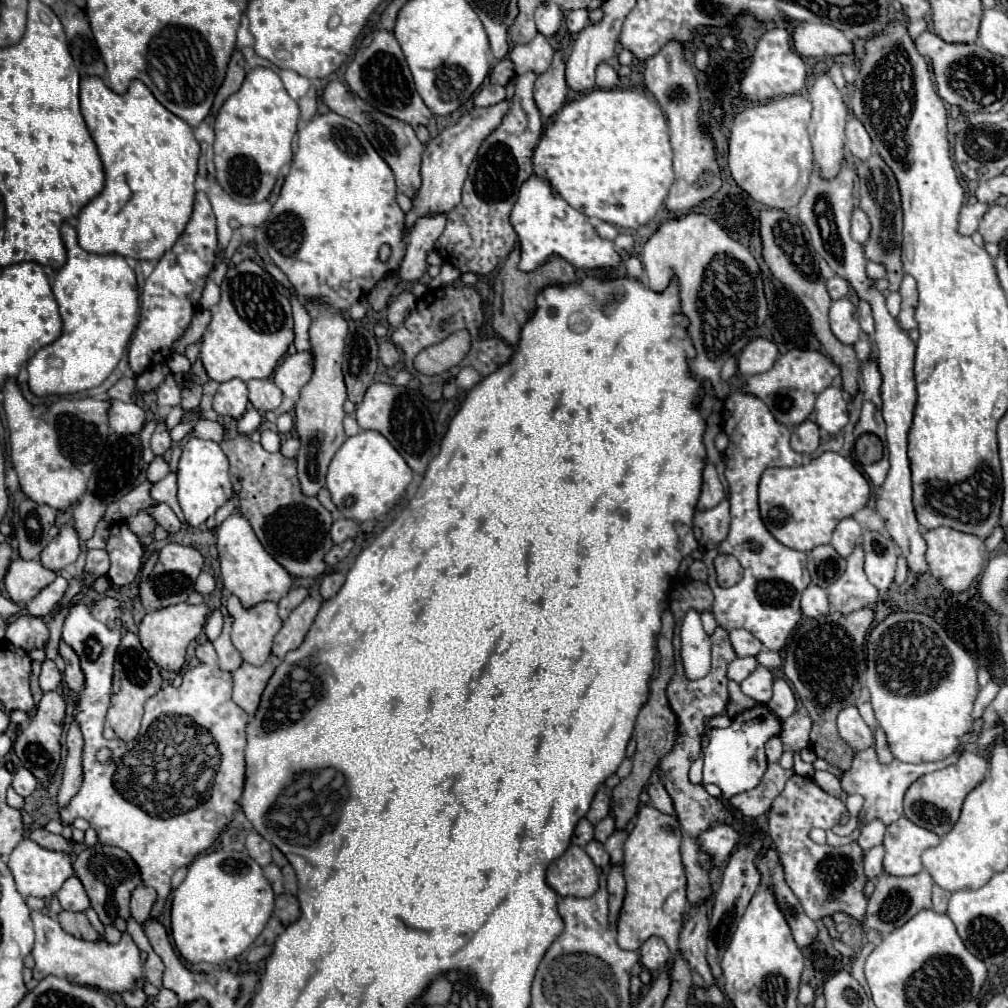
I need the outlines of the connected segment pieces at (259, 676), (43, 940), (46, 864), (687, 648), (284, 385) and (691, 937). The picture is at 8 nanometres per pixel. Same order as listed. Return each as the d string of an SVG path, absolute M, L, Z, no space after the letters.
M275 657L267 659L263 665L255 667L249 663L243 663L235 673L233 673L233 701L245 709L245 713L253 715L259 707L261 693L271 679L273 671L277 669L279 661Z
M41 911L31 913L33 927L35 927L35 945L33 945L33 957L35 957L35 971L33 979L43 979L49 973L55 977L65 977L71 983L95 987L107 993L125 993L133 991L137 987L145 985L145 973L143 973L143 961L139 955L139 949L129 933L123 933L121 941L111 945L103 935L97 941L83 941L77 939L61 929L61 925L51 919L49 915Z
M25 837L9 855L9 871L15 879L17 891L23 897L39 897L39 899L49 899L51 895L55 895L63 881L67 877L73 875L73 865L67 853L57 853L57 851L49 851L39 847L35 841L31 841L29 837Z
M689 609L681 625L681 661L687 679L695 681L709 673L711 667L711 639L703 631L699 613Z
M307 351L283 359L280 374L275 377L275 385L283 391L283 403L281 407L277 407L275 415L293 411L301 387L311 379L311 371L313 371L313 361L311 361L311 353Z
M691 907L685 915L685 923L681 929L679 939L679 951L685 955L685 959L691 965L693 971L693 983L701 989L709 989L715 985L715 977L709 971L709 963L705 959L707 953L707 933L709 933L709 919L707 919L707 907Z

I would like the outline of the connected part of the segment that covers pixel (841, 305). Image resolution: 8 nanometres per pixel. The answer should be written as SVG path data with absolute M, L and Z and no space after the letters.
M839 299L831 303L829 309L829 323L833 335L845 343L845 345L855 345L861 329L859 329L859 319L857 319L857 307L849 299Z

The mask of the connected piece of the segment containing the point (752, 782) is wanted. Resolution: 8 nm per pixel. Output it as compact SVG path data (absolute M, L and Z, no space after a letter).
M757 705L737 715L725 729L711 729L709 745L703 751L703 785L715 783L717 787L721 787L723 799L731 799L733 795L755 789L767 769L763 747L771 737L779 735L779 731L781 721L765 705Z

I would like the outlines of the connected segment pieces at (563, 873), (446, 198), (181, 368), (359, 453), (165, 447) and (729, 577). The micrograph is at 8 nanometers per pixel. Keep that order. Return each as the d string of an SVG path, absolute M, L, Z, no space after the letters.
M571 845L559 859L547 867L547 883L559 895L591 897L597 891L597 867L583 847Z
M501 101L487 109L471 109L465 113L455 125L443 129L435 139L431 139L423 153L423 165L421 165L421 189L413 197L411 211L405 213L405 235L413 227L413 223L421 217L429 217L435 213L449 213L459 201L461 201L461 187L467 179L469 163L475 159L479 145L483 139L501 123L503 115L507 113L509 103Z
M173 351L170 359L167 361L167 365L171 372L174 374L185 374L191 370L191 363L185 355L179 354L177 351Z
M361 431L349 437L335 453L327 473L327 489L343 517L361 523L385 517L387 511L395 507L411 479L413 471L379 431Z
M159 421L157 429L155 429L153 437L151 437L151 451L153 451L153 455L157 455L157 457L165 455L165 453L169 451L171 443L173 443L173 441L171 441L171 437L169 437L167 425L165 425L163 421Z
M719 553L713 563L717 571L717 583L721 587L731 587L741 579L741 565L737 563L737 559L733 559L733 555Z

